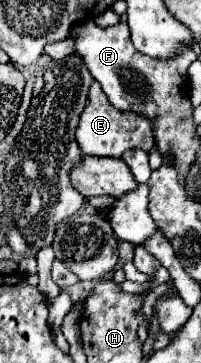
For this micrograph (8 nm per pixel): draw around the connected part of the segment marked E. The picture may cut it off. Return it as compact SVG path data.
M92 82L90 90L88 90L86 106L80 114L80 122L76 128L76 142L82 150L82 154L88 154L88 156L120 158L128 148L140 148L140 150L148 152L154 148L154 124L148 116L114 108L108 102L108 98L104 96L100 84Z

